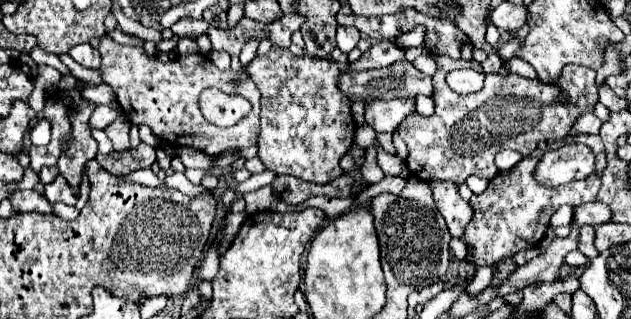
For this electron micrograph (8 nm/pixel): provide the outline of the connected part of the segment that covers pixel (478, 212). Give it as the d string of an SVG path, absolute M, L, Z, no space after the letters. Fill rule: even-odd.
M578 135L578 137L566 137L560 143L550 143L548 149L556 149L556 147L566 145L570 141L578 141L578 143L588 145L590 149L594 149L596 173L588 175L582 181L574 181L574 183L568 183L562 187L544 187L534 179L534 169L536 169L544 151L534 151L532 155L524 157L516 169L506 171L506 173L498 173L488 183L488 189L484 193L474 195L470 199L470 205L474 209L474 217L466 227L464 241L474 247L474 253L470 257L470 261L474 265L492 265L498 259L512 257L522 249L536 247L544 239L550 217L560 205L564 205L564 203L582 205L582 203L596 199L598 189L600 189L600 171L606 167L604 145L598 135Z

